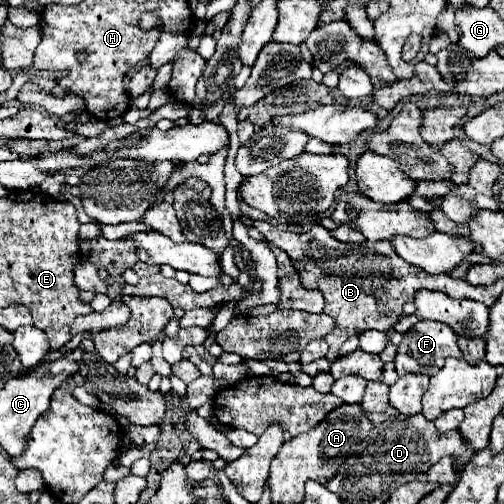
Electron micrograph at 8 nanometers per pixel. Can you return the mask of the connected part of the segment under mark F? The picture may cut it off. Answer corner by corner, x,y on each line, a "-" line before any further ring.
423,320
403,336
395,354
395,368
399,374
421,372
433,376
447,356
461,358
455,332
451,332
447,324

